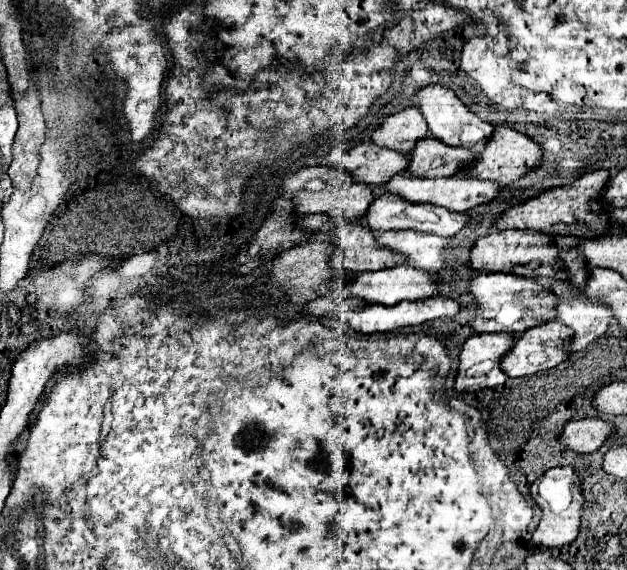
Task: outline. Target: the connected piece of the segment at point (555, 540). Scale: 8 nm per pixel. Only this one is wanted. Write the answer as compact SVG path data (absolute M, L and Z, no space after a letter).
M572 466L550 468L536 482L532 482L530 492L542 510L542 520L532 536L532 542L546 548L560 548L574 542L578 538L578 530L582 524L582 506L584 506L582 478L578 476L578 472Z

